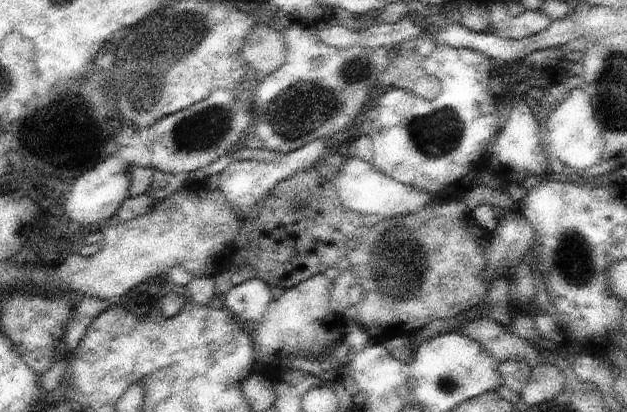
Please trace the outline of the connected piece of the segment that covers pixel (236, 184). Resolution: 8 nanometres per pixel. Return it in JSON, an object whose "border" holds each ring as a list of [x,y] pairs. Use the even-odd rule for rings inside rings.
{"border":[[[320,137],[315,141],[310,141],[302,148],[296,149],[291,153],[282,155],[282,158],[265,163],[261,160],[233,160],[221,172],[220,190],[229,207],[233,209],[237,217],[241,217],[241,221],[250,216],[257,215],[257,209],[260,209],[262,201],[271,193],[271,190],[285,178],[315,167],[321,157],[328,151],[328,142],[336,141],[336,138]]]}

